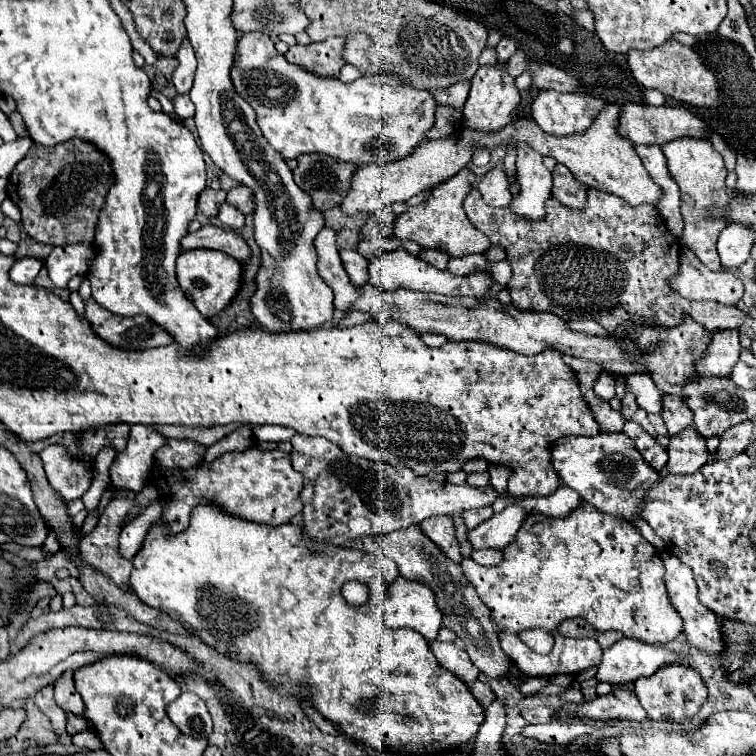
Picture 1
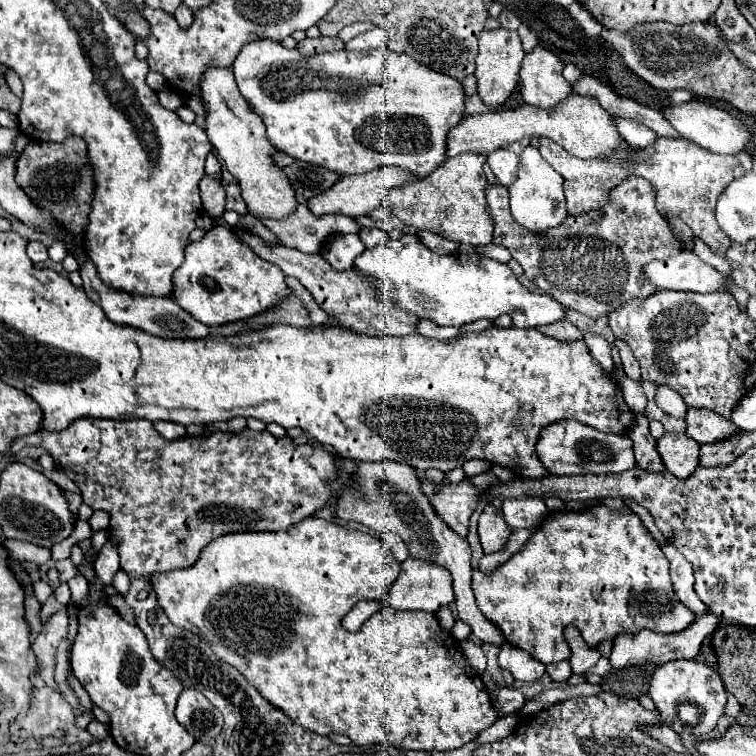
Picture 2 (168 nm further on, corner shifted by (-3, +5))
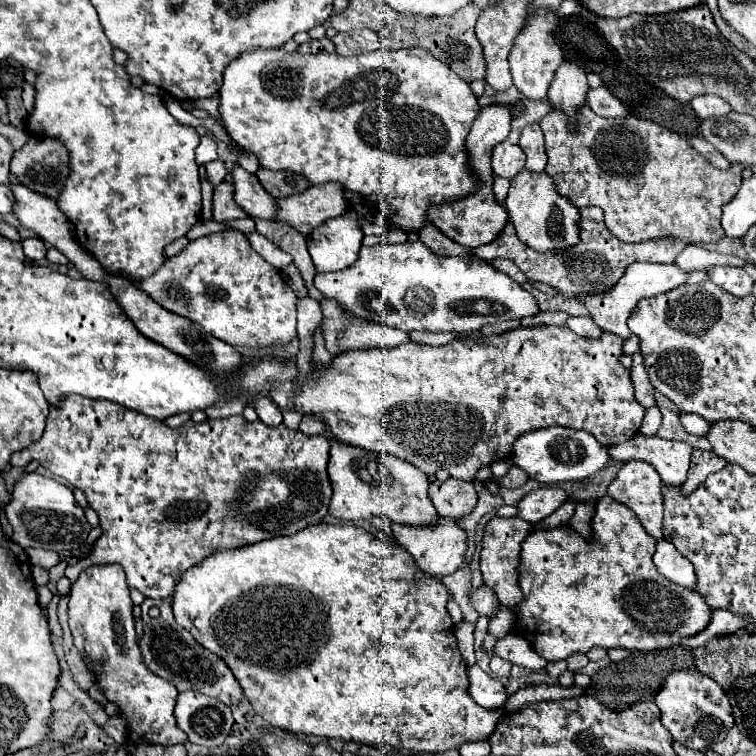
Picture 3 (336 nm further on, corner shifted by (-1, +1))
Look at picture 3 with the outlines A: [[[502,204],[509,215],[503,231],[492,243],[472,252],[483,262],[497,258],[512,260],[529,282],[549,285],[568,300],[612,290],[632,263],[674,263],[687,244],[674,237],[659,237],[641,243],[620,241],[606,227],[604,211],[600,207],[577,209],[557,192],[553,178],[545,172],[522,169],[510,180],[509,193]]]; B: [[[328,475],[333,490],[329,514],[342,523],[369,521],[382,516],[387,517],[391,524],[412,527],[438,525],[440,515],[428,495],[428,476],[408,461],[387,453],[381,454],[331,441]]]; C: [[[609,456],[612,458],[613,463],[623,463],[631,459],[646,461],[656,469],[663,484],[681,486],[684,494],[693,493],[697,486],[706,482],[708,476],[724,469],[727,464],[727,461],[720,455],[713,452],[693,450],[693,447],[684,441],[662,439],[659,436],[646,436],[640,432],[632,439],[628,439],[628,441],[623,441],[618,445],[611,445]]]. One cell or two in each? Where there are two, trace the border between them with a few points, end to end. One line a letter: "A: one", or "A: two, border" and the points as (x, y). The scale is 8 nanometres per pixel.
A: two, border (580, 210), (576, 224), (578, 241), (561, 251), (536, 251), (515, 234), (509, 220)
B: one
C: two, border (693, 450), (686, 477), (681, 485)

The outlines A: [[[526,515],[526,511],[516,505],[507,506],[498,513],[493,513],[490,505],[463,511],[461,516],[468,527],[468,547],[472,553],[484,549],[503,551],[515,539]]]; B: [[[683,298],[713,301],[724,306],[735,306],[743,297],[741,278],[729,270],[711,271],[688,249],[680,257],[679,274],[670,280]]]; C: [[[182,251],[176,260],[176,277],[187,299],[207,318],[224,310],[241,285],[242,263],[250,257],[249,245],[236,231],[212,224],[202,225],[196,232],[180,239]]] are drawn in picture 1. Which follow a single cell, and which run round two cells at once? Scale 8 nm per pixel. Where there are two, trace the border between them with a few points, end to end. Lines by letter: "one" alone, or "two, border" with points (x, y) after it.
A: two, border (494, 513), (476, 525), (468, 527)
B: one
C: two, border (182, 251), (195, 248), (214, 249), (227, 256), (236, 258), (241, 263)

